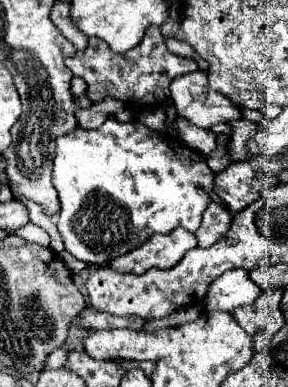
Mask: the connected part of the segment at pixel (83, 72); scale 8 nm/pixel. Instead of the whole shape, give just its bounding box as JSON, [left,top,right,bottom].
[64,26,198,106]

